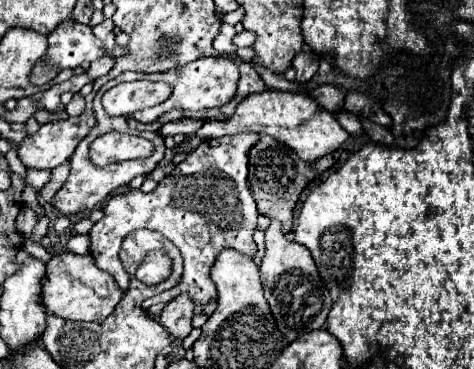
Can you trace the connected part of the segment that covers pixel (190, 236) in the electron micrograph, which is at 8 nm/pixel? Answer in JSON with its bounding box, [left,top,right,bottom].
[90,132,260,310]

